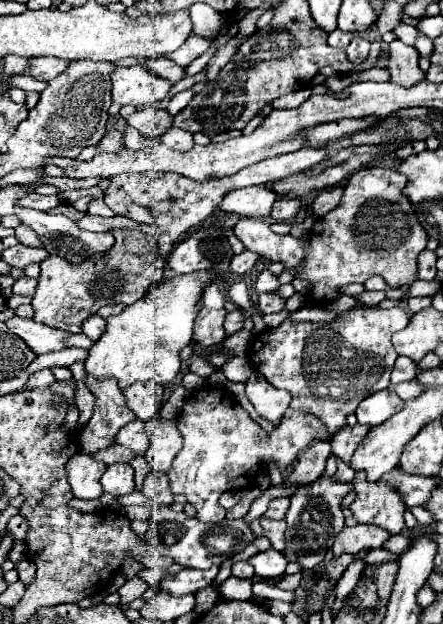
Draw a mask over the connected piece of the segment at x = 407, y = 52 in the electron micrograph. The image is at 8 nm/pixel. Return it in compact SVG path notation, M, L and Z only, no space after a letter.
M392 41L388 45L388 71L390 81L400 85L414 85L424 79L424 73L418 67L418 51L402 41Z

